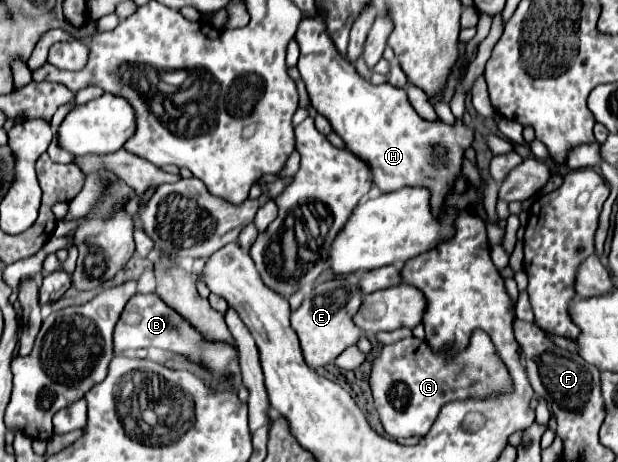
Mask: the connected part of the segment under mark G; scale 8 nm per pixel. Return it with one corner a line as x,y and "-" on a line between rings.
476,329
476,333
472,333
468,349
464,349
456,361
446,363
440,353
432,353
428,349
428,343
416,337
384,345
380,355
372,361
368,381
380,423
392,439
412,435
424,437
436,421
442,405
448,401
506,395
508,389
512,389
512,381
508,381
508,369
504,369
504,363
500,357
496,357
496,347
482,329

